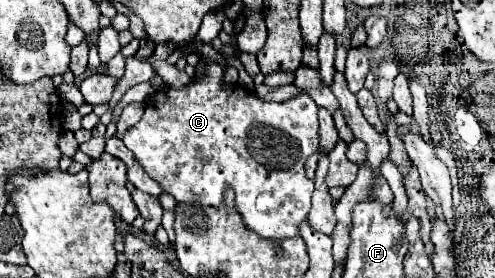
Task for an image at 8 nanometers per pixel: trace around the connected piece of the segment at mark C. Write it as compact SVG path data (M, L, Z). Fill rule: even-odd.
M203 58L205 70L220 70L219 74L207 75L204 81L192 81L188 83L186 87L182 89L172 89L172 87L164 87L160 91L156 91L148 101L146 101L146 107L144 107L144 115L142 119L130 127L122 141L124 145L134 153L136 161L140 163L140 167L158 183L162 185L162 189L172 195L178 203L200 203L202 207L220 207L222 201L224 201L224 193L226 189L232 189L236 199L234 199L234 207L236 211L242 215L244 219L244 225L246 229L258 233L262 239L268 239L274 243L274 249L276 249L276 255L280 257L282 255L282 241L288 239L288 237L298 237L300 235L300 223L306 221L308 213L310 213L310 205L312 205L312 193L314 193L314 181L310 181L306 175L304 175L304 163L306 159L318 151L318 105L314 103L314 99L310 95L300 95L300 97L294 97L290 101L284 101L284 103L266 103L266 101L260 101L256 95L252 93L244 93L244 89L240 85L222 84L222 74L224 74L225 68L228 65L216 61L208 61L208 58Z

